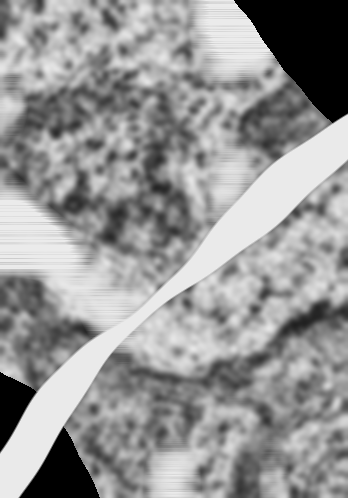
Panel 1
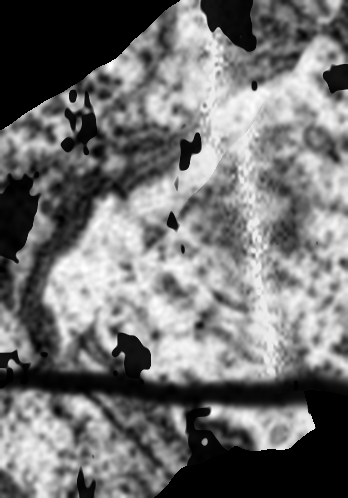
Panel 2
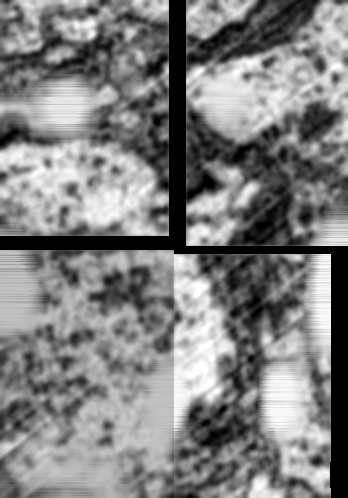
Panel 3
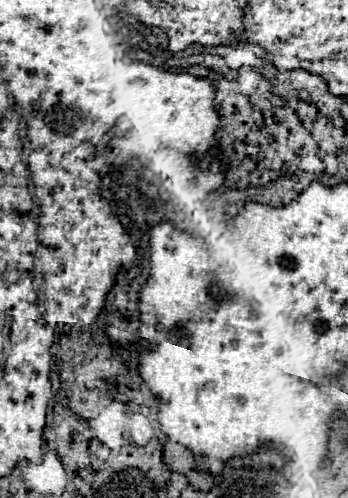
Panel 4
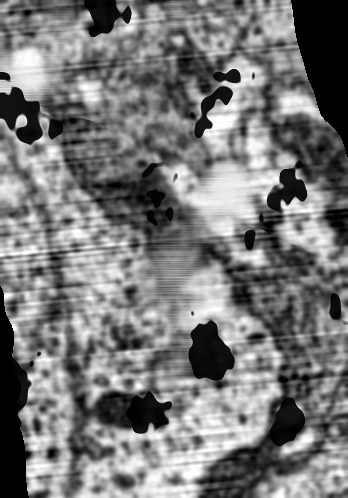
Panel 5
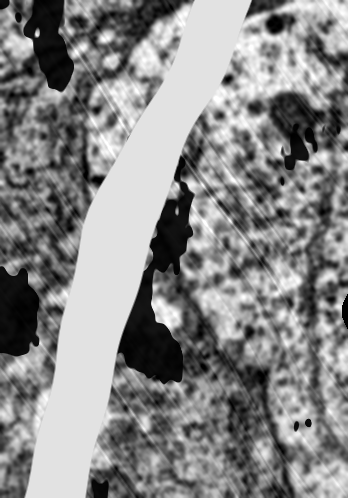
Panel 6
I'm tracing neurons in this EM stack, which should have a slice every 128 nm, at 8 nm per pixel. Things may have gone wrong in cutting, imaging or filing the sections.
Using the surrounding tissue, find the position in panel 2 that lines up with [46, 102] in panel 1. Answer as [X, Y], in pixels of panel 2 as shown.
[326, 130]

